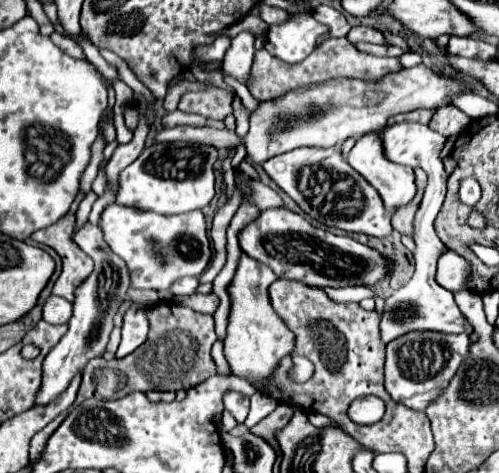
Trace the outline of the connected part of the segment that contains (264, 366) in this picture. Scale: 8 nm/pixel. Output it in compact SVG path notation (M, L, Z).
M241 256L239 272L231 284L231 320L225 340L225 358L235 376L247 380L249 384L265 384L273 370L279 366L283 356L293 356L295 334L271 308L269 286L277 276L265 264L255 264L255 260Z

